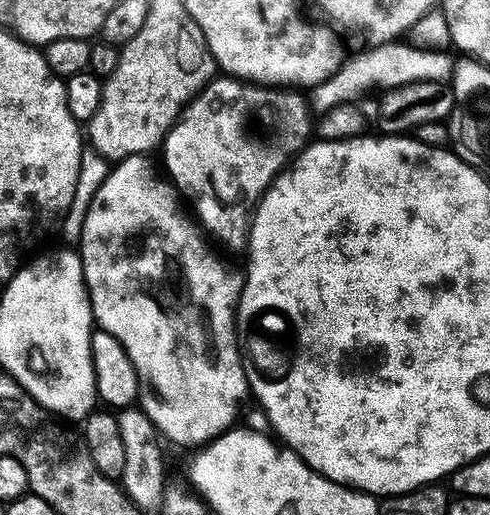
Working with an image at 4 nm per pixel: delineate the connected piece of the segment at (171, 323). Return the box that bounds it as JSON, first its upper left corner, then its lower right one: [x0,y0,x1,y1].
[78,155,249,447]

